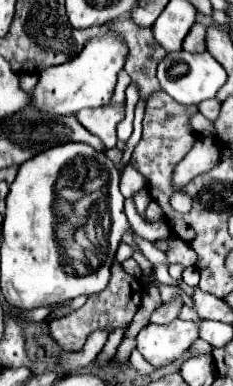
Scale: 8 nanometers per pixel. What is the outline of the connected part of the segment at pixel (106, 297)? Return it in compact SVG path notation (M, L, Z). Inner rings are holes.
M115 263L111 267L111 281L101 293L89 295L87 303L81 309L77 309L75 313L67 315L65 319L55 319L49 323L51 337L67 351L81 351L89 333L93 333L95 329L99 329L99 327L111 327L111 329L127 327L131 323L133 315L137 313L137 309L141 307L141 291L143 291L143 285L135 277L131 277L129 273L123 271L121 263Z

